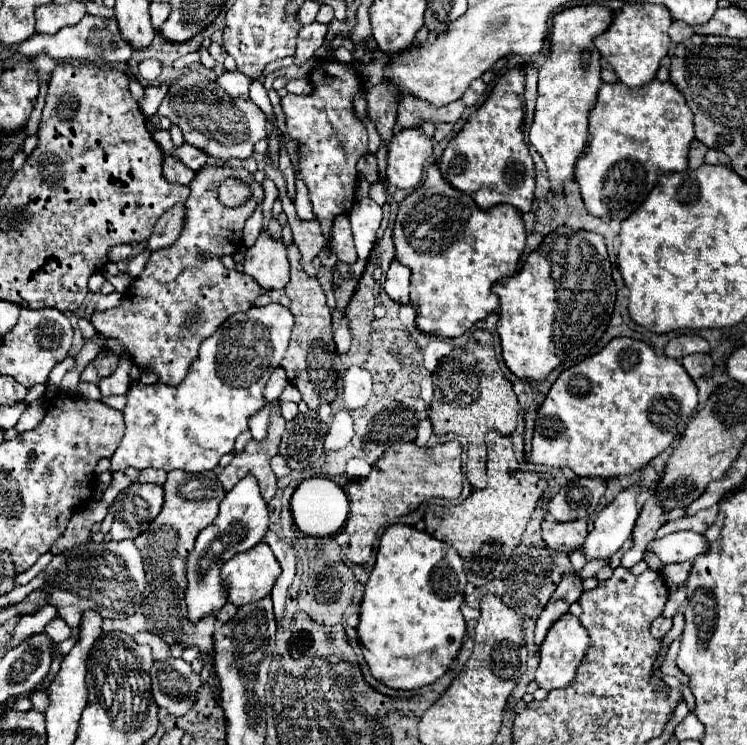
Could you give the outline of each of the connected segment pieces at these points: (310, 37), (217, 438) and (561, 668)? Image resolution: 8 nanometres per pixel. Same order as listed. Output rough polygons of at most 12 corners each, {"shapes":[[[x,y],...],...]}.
{"shapes":[[[304,25],[298,33],[296,65],[304,65],[324,43],[326,25]],[[292,311],[232,315],[136,381],[110,469],[214,469],[266,407]],[[562,615],[542,643],[538,687],[574,679],[590,645],[578,617]]]}

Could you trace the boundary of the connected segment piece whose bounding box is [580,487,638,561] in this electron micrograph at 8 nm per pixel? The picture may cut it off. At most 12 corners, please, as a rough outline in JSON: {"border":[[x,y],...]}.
{"border":[[638,487],[598,513],[580,547],[586,561],[610,559],[638,517]]}

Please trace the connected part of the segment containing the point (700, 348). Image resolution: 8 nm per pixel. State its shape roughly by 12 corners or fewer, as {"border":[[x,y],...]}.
{"border":[[678,335],[664,347],[664,355],[708,353],[708,343],[698,335]]}

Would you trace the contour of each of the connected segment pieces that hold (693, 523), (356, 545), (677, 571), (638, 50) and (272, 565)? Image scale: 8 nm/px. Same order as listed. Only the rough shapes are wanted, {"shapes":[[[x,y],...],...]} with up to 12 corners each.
{"shapes":[[[718,507],[698,511],[694,517],[668,521],[656,539],[682,529],[704,533],[714,523]],[[460,441],[396,443],[352,481],[346,557],[432,497],[462,491]],[[692,563],[664,565],[666,583],[682,585],[688,579]],[[626,3],[594,39],[624,85],[656,77],[670,49],[664,5]],[[268,543],[234,555],[222,567],[236,607],[272,591],[280,563]]]}

